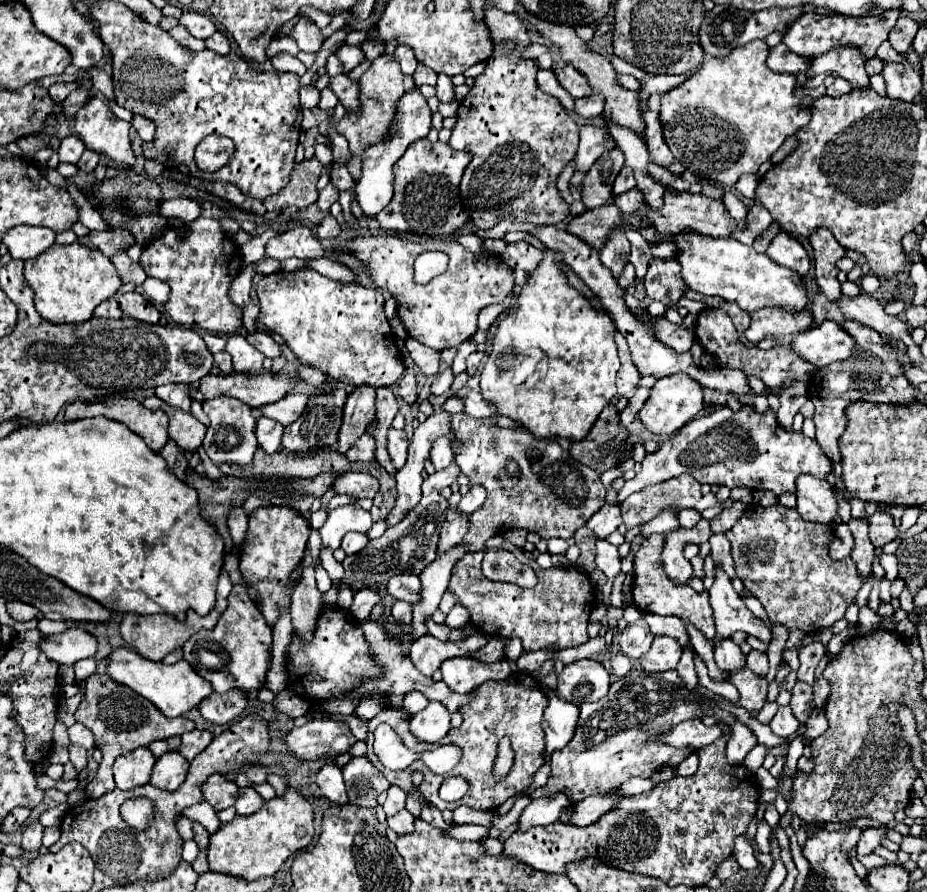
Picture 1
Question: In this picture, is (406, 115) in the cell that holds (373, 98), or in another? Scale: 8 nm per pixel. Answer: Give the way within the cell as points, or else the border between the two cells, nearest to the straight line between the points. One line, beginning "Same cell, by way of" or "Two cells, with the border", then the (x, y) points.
Two cells, with the border (375, 144), (388, 133), (392, 125), (392, 118), (394, 118), (396, 113), (396, 104), (398, 104), (399, 99), (406, 91)

